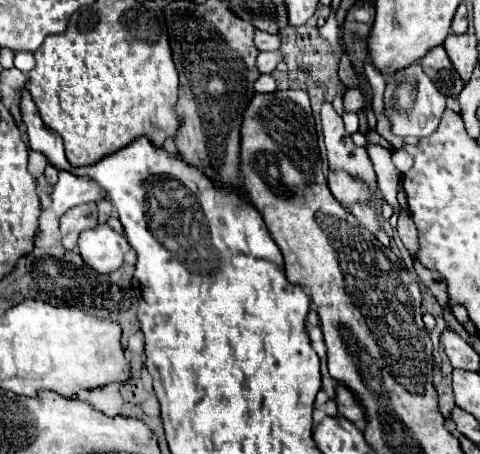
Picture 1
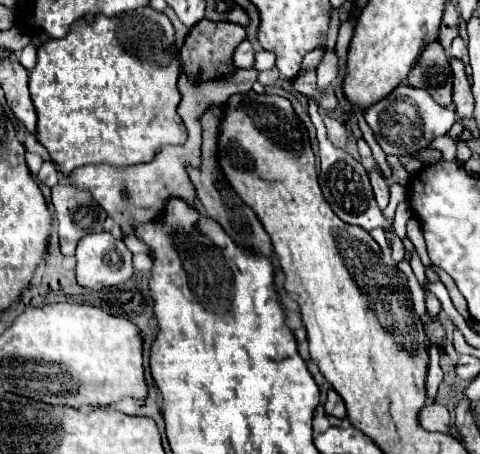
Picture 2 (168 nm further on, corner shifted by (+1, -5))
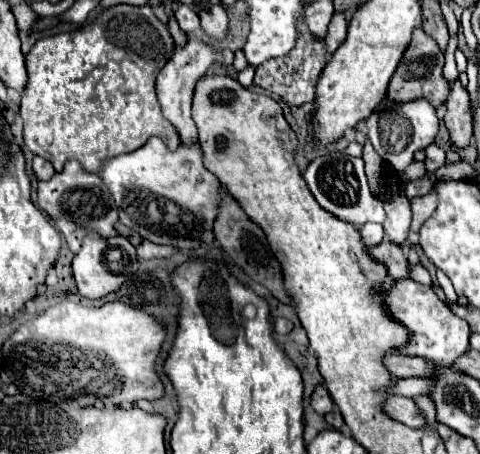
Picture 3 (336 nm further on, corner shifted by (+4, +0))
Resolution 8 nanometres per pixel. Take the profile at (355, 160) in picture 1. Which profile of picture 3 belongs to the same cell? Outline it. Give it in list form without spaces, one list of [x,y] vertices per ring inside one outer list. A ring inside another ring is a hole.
[[[335,12],[333,14],[333,20],[329,24],[329,32],[325,36],[325,44],[327,44],[329,56],[343,44],[345,36],[347,36],[347,20],[345,20],[345,14],[343,12]]]

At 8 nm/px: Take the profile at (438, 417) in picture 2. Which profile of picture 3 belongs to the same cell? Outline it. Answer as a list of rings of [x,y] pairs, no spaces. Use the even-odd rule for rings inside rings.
[[[389,396],[381,404],[381,410],[385,414],[389,414],[389,418],[393,418],[405,426],[411,426],[411,428],[423,428],[425,426],[423,414],[415,406],[415,402],[407,396]]]

